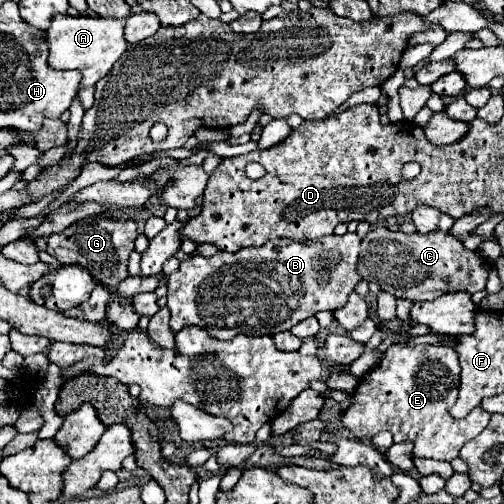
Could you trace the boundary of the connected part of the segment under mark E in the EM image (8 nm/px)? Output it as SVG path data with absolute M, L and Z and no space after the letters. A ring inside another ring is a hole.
M391 344L385 350L383 360L359 380L353 392L353 404L343 414L343 426L357 438L373 438L379 432L391 432L395 442L411 440L415 444L415 456L453 460L461 446L489 424L489 412L475 408L457 420L449 416L449 408L457 400L459 390L459 360L453 348L433 344Z

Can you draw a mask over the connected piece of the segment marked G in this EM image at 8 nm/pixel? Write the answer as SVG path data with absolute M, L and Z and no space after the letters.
M87 216L79 222L73 222L59 234L47 238L47 252L57 258L61 264L79 264L87 268L103 286L115 288L121 280L127 278L127 260L137 238L135 220L113 220L105 216Z

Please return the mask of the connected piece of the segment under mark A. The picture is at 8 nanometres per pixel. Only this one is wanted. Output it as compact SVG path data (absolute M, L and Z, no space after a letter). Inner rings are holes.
M55 16L47 28L49 42L49 66L51 68L77 68L83 74L81 86L93 86L97 80L107 76L119 56L127 50L125 20L99 18L99 16Z

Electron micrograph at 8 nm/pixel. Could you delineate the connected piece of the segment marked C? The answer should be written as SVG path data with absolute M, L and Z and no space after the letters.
M375 228L363 238L363 248L357 262L357 272L367 282L377 282L383 290L389 290L397 298L405 300L435 300L437 296L445 292L477 292L483 290L487 284L489 264L483 262L483 258L477 252L465 250L463 244L453 238L449 232L429 232L429 234L405 234L405 232L391 232L389 228Z

